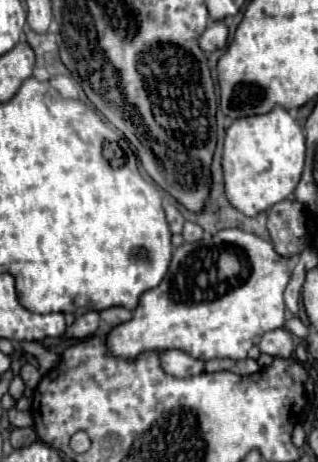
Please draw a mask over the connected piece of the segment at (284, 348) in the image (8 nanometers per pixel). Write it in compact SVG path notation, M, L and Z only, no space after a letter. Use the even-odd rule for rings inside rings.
M273 329L261 337L259 343L261 353L267 353L271 357L291 357L293 353L293 337L287 329Z

